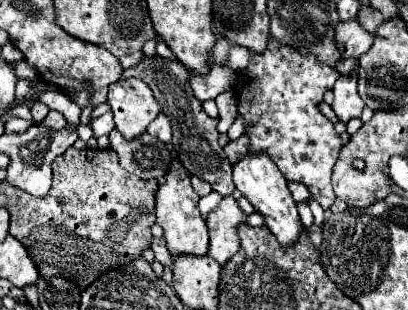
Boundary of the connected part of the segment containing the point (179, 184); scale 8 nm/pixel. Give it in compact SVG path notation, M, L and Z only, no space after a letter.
M175 160L171 162L171 170L167 172L167 182L159 186L157 190L157 224L165 232L165 242L171 254L175 256L205 256L209 252L209 236L207 236L207 226L205 220L199 214L197 208L199 196L195 194L191 180L187 172L183 172L181 164Z

